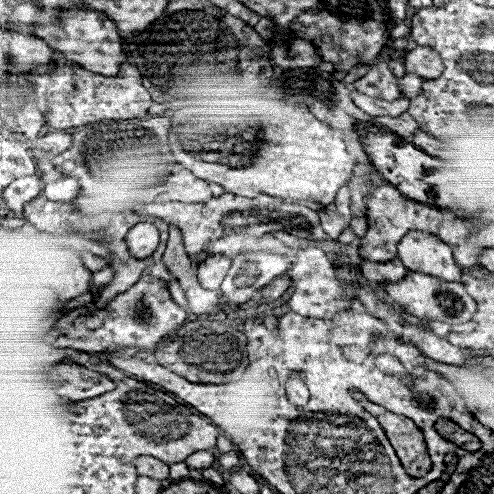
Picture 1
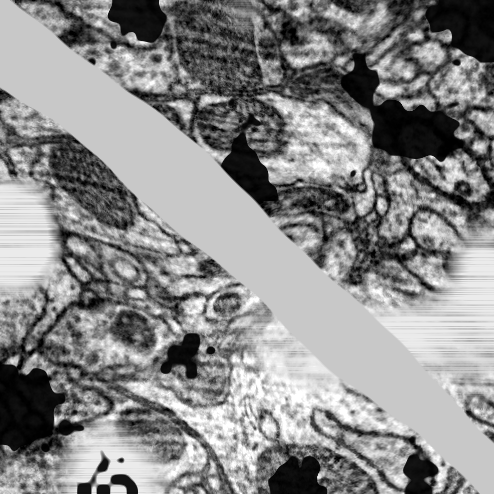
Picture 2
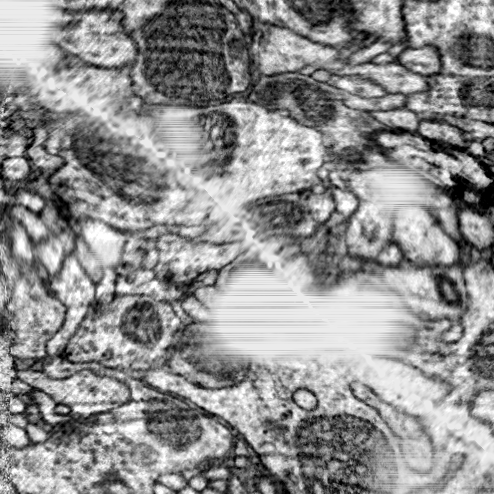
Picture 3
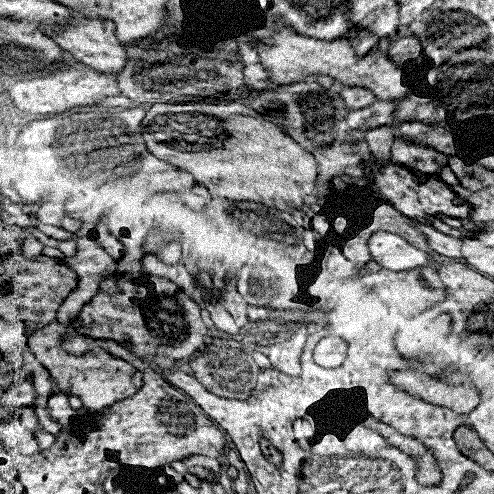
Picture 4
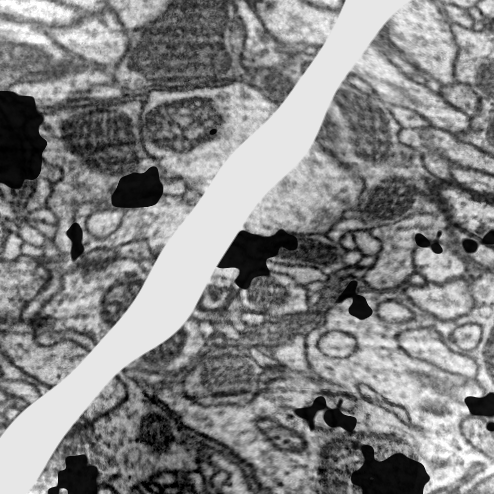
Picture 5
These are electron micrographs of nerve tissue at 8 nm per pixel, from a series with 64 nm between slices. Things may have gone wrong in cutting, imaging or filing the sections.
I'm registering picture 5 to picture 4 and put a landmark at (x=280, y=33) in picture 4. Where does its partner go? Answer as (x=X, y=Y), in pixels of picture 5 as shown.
(x=281, y=0)

